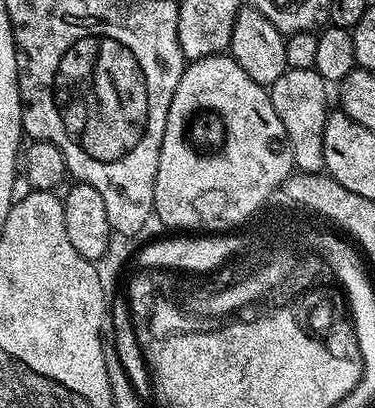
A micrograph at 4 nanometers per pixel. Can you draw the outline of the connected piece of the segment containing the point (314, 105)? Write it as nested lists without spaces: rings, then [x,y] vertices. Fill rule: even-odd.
[[[287,68],[276,82],[268,85],[270,101],[276,109],[280,122],[284,122],[284,130],[288,134],[288,142],[292,146],[292,158],[295,169],[299,172],[322,172],[324,162],[324,126],[330,100],[326,97],[328,81],[315,68],[296,70]]]

